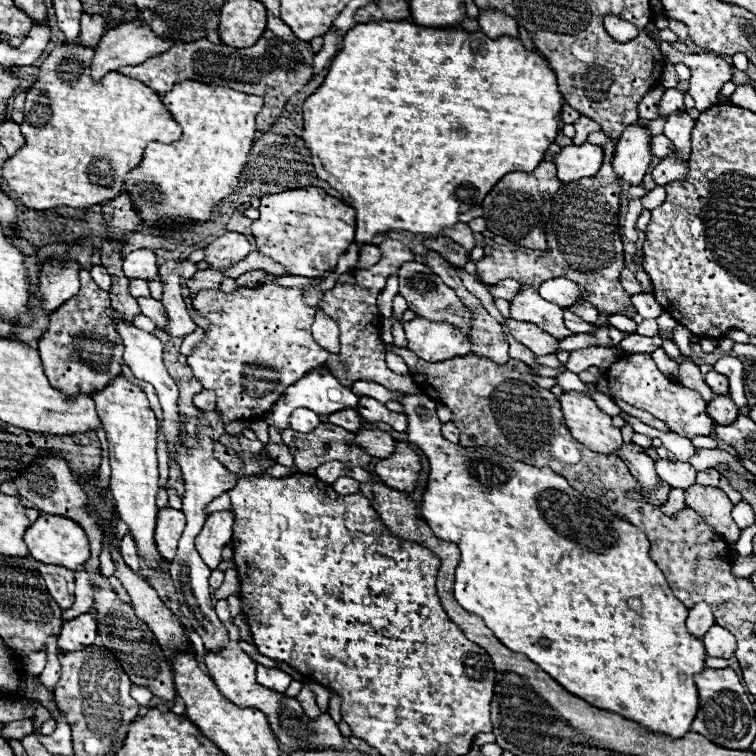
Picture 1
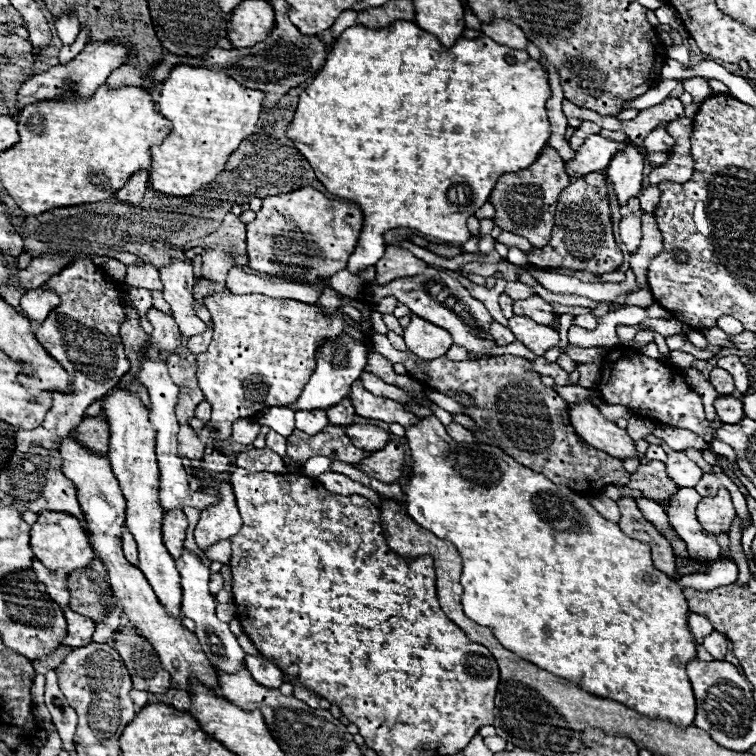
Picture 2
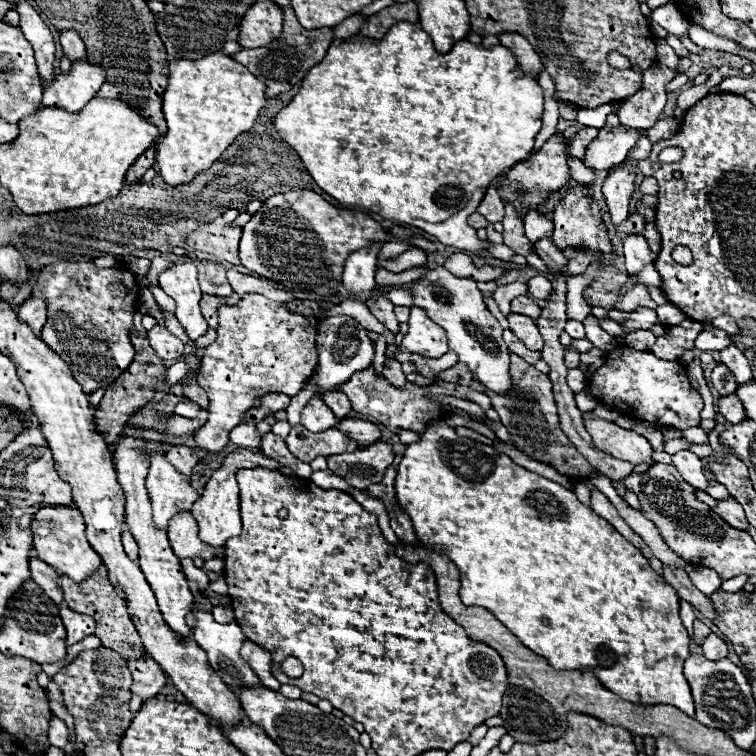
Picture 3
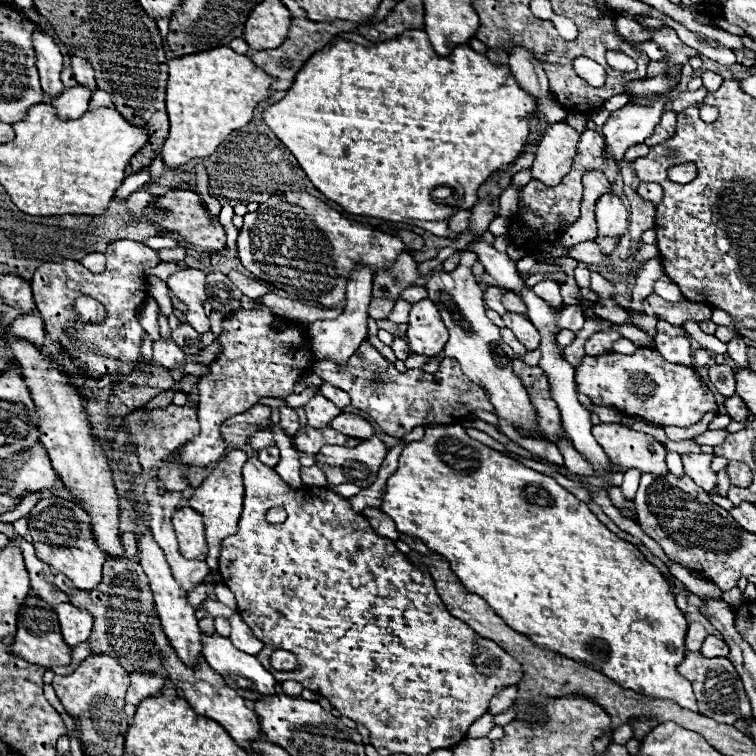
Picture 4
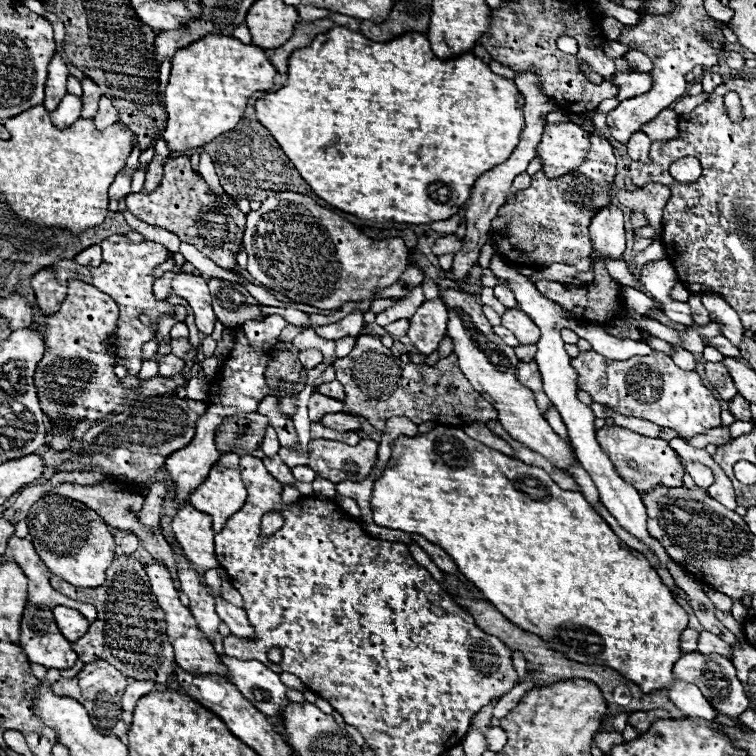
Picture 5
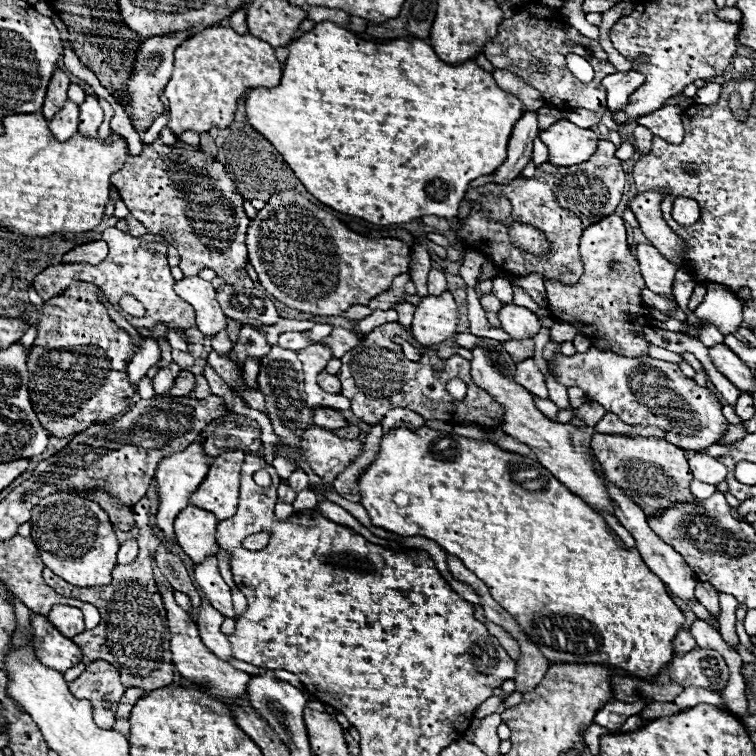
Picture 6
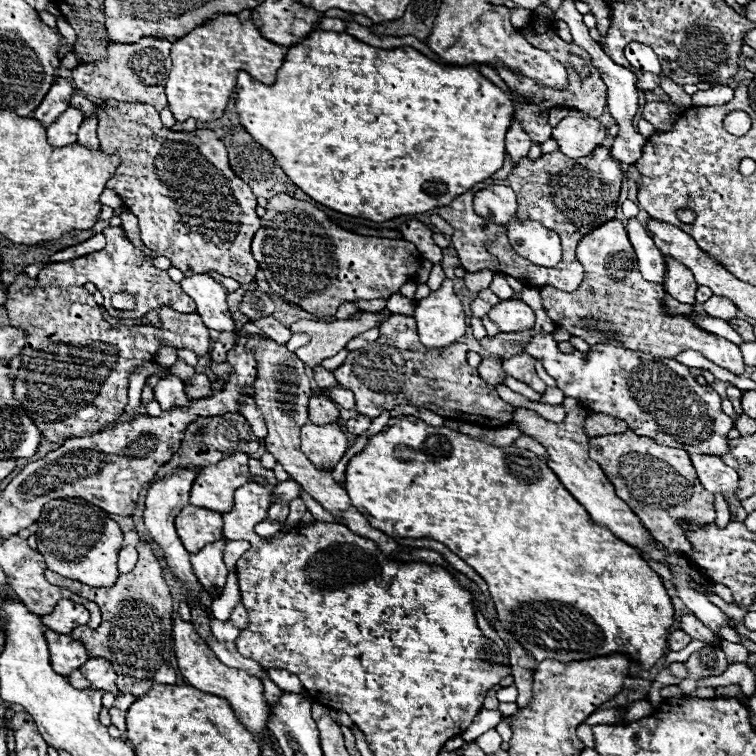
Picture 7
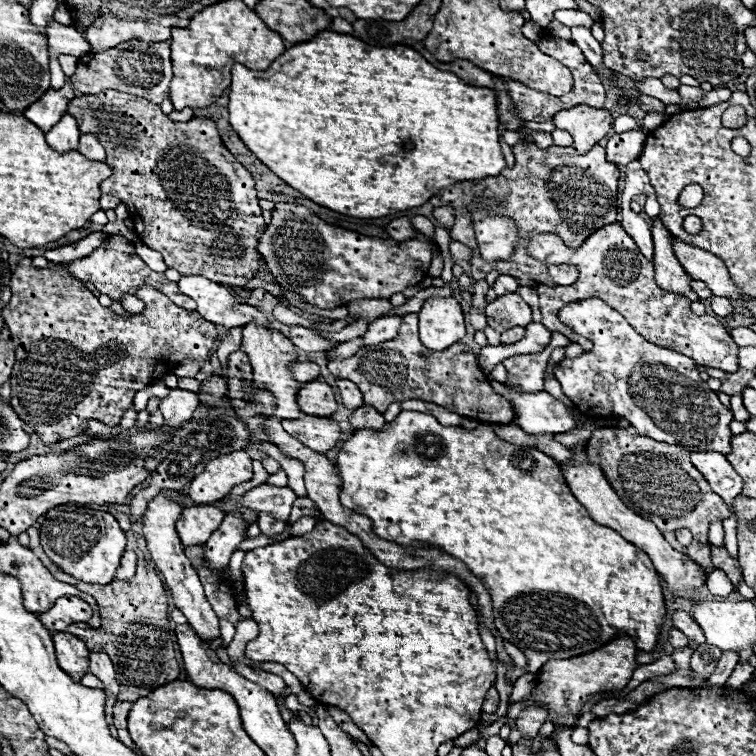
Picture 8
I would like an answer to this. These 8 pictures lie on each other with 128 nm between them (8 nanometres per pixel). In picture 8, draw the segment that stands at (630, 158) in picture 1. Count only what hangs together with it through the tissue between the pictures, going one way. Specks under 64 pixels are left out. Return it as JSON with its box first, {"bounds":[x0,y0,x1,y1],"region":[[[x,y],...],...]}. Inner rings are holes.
{"bounds":[526,222,738,372],"region":[[[618,222],[606,224],[596,230],[592,236],[584,240],[580,248],[568,248],[556,234],[536,234],[528,240],[526,246],[528,256],[546,264],[574,264],[580,270],[578,282],[574,286],[558,286],[558,288],[538,288],[540,296],[540,310],[542,310],[542,324],[552,332],[558,330],[568,336],[572,342],[580,344],[584,350],[590,350],[590,340],[574,334],[558,320],[560,308],[570,302],[578,302],[584,298],[600,298],[610,308],[618,310],[628,324],[642,334],[648,342],[670,348],[692,358],[698,366],[710,366],[724,372],[738,372],[738,346],[734,344],[728,330],[714,318],[714,316],[696,316],[690,310],[690,300],[670,294],[654,282],[652,264],[642,258],[642,252],[634,244],[634,240],[622,230]]]}

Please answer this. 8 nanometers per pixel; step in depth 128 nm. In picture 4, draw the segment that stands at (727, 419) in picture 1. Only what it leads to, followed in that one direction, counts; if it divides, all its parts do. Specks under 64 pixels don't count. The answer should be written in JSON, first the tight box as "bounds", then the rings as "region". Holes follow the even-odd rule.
{"bounds":[724,394,748,422],"region":[[[734,394],[734,398],[726,398],[724,408],[726,408],[728,416],[730,416],[732,420],[736,420],[736,422],[744,422],[744,420],[748,418],[746,404],[744,404],[744,402],[742,402],[742,398],[738,398],[736,394]]]}

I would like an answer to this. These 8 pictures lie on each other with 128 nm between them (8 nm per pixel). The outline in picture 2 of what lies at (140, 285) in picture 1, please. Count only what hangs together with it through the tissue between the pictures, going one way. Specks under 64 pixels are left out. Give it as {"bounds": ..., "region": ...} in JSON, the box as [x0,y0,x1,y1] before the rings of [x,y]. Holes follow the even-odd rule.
{"bounds":[130,288,152,316],"region":[[[130,288],[130,298],[140,316],[144,316],[148,308],[152,308],[152,292],[146,288]]]}

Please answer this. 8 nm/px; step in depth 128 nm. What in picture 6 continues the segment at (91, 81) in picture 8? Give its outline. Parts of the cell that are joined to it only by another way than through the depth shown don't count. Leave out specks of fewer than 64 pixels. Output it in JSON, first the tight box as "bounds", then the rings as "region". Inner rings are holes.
{"bounds":[126,28,196,132],"region":[[[188,28],[184,32],[174,32],[174,34],[166,34],[166,36],[150,36],[148,40],[142,42],[138,54],[136,54],[136,62],[134,62],[134,72],[130,74],[130,80],[128,80],[128,96],[130,96],[130,102],[126,106],[126,112],[130,116],[136,118],[134,126],[136,126],[136,132],[146,132],[148,126],[164,112],[164,106],[158,98],[158,92],[168,84],[170,76],[172,76],[172,62],[174,62],[174,50],[184,42],[188,40],[192,34],[196,32],[196,28]]]}

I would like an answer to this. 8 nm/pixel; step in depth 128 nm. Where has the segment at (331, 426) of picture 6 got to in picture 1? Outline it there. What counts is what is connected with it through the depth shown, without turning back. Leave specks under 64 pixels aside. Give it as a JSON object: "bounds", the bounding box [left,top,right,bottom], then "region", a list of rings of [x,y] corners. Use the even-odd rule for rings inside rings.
{"bounds":[356,430,396,458],"region":[[[384,430],[356,432],[356,440],[358,440],[358,446],[362,446],[370,456],[376,456],[376,458],[388,458],[396,448],[396,440],[392,438],[392,434]]]}

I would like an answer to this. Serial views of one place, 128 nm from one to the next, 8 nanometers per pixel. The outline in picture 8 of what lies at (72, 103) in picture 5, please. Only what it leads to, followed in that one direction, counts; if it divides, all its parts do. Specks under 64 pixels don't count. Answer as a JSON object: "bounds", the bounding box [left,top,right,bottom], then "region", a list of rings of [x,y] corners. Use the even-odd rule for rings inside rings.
{"bounds":[46,114,80,152],"region":[[[64,114],[62,120],[46,132],[46,142],[56,150],[56,152],[70,152],[78,148],[78,138],[80,130],[76,124],[76,118],[70,114]]]}

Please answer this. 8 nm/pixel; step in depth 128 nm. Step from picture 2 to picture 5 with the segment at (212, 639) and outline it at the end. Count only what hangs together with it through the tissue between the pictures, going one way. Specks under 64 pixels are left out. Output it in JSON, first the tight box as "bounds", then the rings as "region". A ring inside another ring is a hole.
{"bounds":[218,654,290,730],"region":[[[220,654],[218,660],[228,668],[228,680],[244,694],[244,698],[282,730],[280,710],[290,700],[286,698],[286,686],[280,682],[280,676],[258,660],[238,660],[226,654]]]}

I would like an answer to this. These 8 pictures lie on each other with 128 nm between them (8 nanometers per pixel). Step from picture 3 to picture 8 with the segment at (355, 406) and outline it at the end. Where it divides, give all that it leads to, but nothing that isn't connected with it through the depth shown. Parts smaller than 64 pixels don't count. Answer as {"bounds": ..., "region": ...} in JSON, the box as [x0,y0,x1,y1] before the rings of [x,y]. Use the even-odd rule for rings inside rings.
{"bounds":[328,314,514,424],"region":[[[416,314],[402,316],[398,336],[378,344],[376,352],[380,354],[368,354],[368,346],[362,346],[346,360],[328,362],[328,370],[340,380],[352,380],[360,388],[364,404],[374,406],[378,412],[384,412],[392,402],[424,400],[484,424],[510,424],[514,420],[512,404],[494,392],[484,372],[478,368],[478,360],[470,346],[458,342],[450,346],[450,350],[442,350],[438,354],[434,354],[434,350],[426,350],[426,346],[418,342]]]}

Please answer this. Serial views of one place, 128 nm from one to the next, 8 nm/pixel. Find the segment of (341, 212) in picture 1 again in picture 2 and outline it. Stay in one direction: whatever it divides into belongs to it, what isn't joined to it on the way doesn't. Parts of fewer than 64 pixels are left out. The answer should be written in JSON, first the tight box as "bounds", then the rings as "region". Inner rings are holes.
{"bounds":[246,188,362,284],"region":[[[302,188],[288,194],[268,196],[256,212],[256,220],[246,224],[250,268],[260,274],[280,276],[280,266],[294,268],[300,280],[316,284],[318,278],[330,278],[346,268],[348,256],[356,248],[362,230],[362,212],[352,204],[326,198],[314,188]]]}

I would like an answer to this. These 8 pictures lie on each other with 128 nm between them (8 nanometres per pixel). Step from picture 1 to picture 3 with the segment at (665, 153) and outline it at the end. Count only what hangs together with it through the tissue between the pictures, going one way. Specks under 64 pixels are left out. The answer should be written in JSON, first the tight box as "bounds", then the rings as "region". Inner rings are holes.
{"bounds":[648,118,678,144],"region":[[[666,118],[666,120],[658,120],[650,130],[648,130],[648,138],[652,144],[660,142],[660,140],[666,140],[666,138],[672,138],[676,128],[678,128],[678,120],[676,118]]]}

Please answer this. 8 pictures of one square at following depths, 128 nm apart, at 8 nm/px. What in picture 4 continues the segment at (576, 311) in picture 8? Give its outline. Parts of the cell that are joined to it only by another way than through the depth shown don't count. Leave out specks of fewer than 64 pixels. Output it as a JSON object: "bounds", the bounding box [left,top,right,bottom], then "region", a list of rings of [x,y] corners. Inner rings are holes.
{"bounds":[576,348,718,428],"region":[[[638,348],[632,356],[610,352],[586,356],[576,368],[576,382],[578,390],[594,404],[614,406],[628,416],[638,416],[658,426],[688,428],[700,422],[706,412],[718,408],[712,392],[700,386],[694,368],[666,362],[652,348]]]}

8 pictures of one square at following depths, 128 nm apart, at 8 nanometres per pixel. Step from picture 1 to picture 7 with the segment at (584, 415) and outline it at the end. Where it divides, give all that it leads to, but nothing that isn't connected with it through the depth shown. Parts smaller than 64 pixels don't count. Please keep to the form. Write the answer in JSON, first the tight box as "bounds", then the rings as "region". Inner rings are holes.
{"bounds":[590,430,716,554],"region":[[[626,430],[624,434],[608,434],[608,436],[590,438],[590,458],[600,464],[600,468],[608,476],[608,480],[614,484],[616,494],[638,514],[638,518],[642,520],[646,530],[650,530],[652,538],[662,542],[670,550],[678,550],[682,554],[692,554],[692,546],[690,546],[690,542],[686,542],[686,536],[682,534],[682,528],[678,526],[678,522],[682,522],[682,518],[686,518],[688,522],[698,522],[698,526],[702,526],[702,522],[716,520],[714,496],[702,488],[702,484],[698,482],[698,476],[694,472],[694,466],[688,458],[688,452],[682,448],[662,446],[662,444],[656,444],[652,438],[636,436],[632,430]]]}

